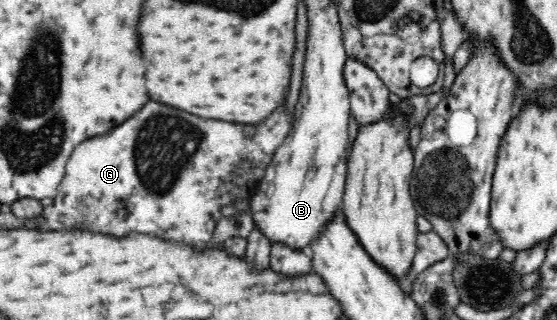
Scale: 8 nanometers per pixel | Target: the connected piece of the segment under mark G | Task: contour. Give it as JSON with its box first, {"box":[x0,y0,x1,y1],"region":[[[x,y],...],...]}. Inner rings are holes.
{"box":[24,102,290,250],"region":[[[147,102],[127,122],[76,146],[57,196],[45,203],[37,220],[25,221],[24,228],[76,229],[115,238],[135,232],[203,250],[223,216],[221,208],[232,205],[233,200],[250,200],[290,130],[285,102],[253,126],[203,120]]]}

